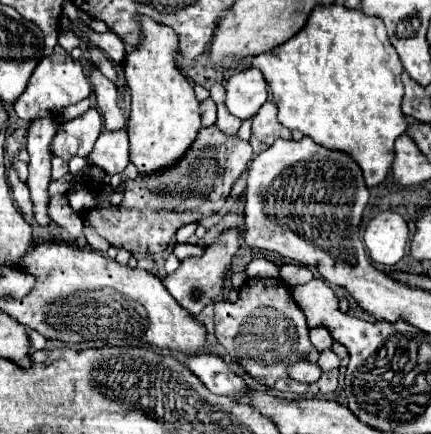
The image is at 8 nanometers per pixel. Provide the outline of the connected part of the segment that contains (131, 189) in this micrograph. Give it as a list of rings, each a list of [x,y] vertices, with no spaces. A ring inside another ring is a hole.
[[[218,126],[202,128],[198,140],[192,144],[186,160],[182,160],[178,168],[162,172],[162,176],[152,176],[150,180],[142,180],[142,176],[138,176],[136,180],[126,182],[122,208],[114,208],[102,200],[102,208],[88,210],[82,218],[90,222],[114,248],[124,248],[132,254],[144,256],[164,252],[180,226],[212,216],[224,206],[234,180],[246,170],[248,160],[252,160],[250,142],[244,142],[238,136],[228,136]],[[176,204],[194,206],[190,210],[182,210]]]

